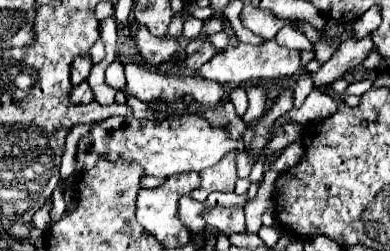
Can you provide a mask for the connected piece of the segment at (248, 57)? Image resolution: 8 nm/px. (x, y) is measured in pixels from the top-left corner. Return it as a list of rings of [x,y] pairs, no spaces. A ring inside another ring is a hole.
[[[265,40],[259,46],[251,46],[251,44],[239,44],[239,46],[229,46],[223,52],[215,54],[207,64],[201,66],[201,70],[197,70],[197,74],[201,74],[203,78],[227,84],[241,84],[241,82],[256,82],[260,80],[270,80],[277,78],[287,78],[294,76],[301,68],[301,52],[299,50],[289,50],[279,46],[275,40]]]

